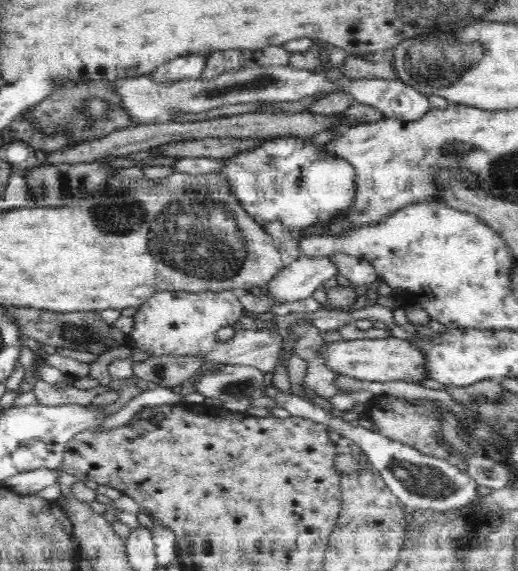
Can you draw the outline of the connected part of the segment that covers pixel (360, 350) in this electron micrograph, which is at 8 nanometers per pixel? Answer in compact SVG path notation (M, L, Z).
M390 336L387 339L360 339L356 341L338 341L327 344L318 350L321 359L330 369L336 369L340 375L348 375L366 381L406 381L419 383L426 381L430 374L426 370L426 359L424 353L420 352L409 341L396 339Z

